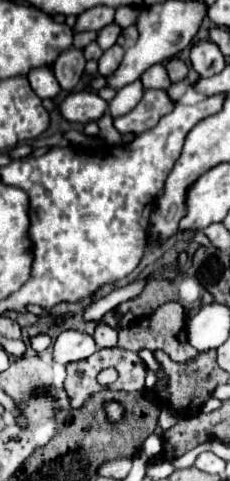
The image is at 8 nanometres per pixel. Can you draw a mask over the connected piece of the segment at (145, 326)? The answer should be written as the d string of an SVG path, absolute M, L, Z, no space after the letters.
M167 302L161 308L157 308L157 312L153 312L147 318L135 320L131 322L127 328L119 330L119 342L117 346L123 350L131 350L137 352L141 348L149 348L149 350L163 350L169 354L169 358L173 362L185 362L185 360L193 360L193 356L197 356L199 352L187 342L187 318L185 318L185 310L181 304L177 302Z

